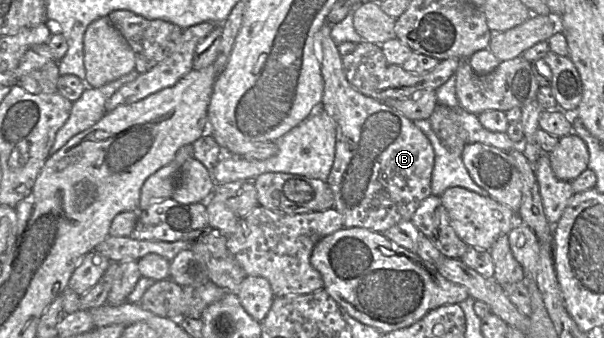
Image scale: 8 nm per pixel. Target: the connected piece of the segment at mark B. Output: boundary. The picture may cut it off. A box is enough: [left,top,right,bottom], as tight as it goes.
[315,22,434,233]

